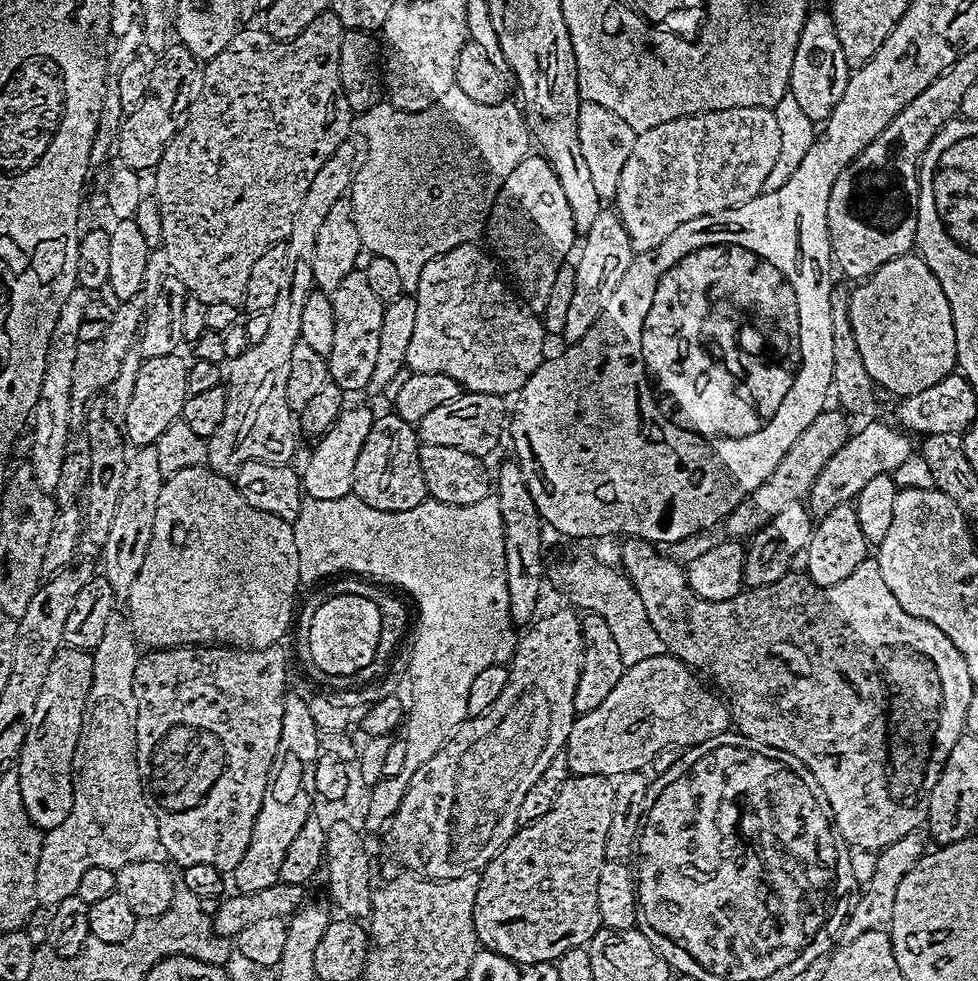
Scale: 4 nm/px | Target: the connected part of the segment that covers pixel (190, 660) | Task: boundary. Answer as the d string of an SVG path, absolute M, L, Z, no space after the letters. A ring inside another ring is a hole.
M181 646L178 648L157 648L143 653L136 661L134 670L134 702L138 706L138 718L136 719L136 761L138 762L138 774L144 787L144 795L148 797L148 803L152 806L152 813L158 822L158 834L160 835L160 848L168 851L167 859L173 865L181 869L186 866L199 866L202 862L206 866L214 866L218 871L230 874L242 862L242 854L246 854L246 846L250 846L250 830L254 826L254 818L258 818L258 810L264 801L266 786L268 785L268 775L274 762L274 754L278 750L278 738L282 738L282 714L284 710L284 698L289 691L288 685L288 660L284 657L283 647L273 646L271 648L230 648L227 646Z

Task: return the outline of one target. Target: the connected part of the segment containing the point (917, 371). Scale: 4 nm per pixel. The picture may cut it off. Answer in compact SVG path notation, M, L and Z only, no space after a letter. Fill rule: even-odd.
M919 254L899 256L886 262L886 266L879 268L868 279L859 281L851 289L848 301L850 322L854 336L858 338L858 350L862 353L866 374L870 374L874 384L883 391L885 388L886 391L893 392L896 398L903 398L929 389L934 383L940 383L947 376L953 375L957 362L950 302L946 302L946 294L938 278L934 278L930 266L926 266Z

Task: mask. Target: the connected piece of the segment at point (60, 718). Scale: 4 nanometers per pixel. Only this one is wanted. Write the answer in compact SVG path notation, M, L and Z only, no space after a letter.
M61 647L54 662L50 662L50 674L46 674L42 694L38 694L38 706L34 706L34 718L30 718L30 730L26 730L26 742L18 761L22 802L28 817L41 830L66 822L66 814L70 814L74 746L91 685L92 653Z

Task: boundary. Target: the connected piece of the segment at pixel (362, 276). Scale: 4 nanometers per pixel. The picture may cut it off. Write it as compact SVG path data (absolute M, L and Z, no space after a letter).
M363 270L346 274L338 290L334 290L330 295L334 306L334 347L326 358L328 378L345 394L360 391L363 393L374 374L374 362L378 359L384 304L366 283L366 274Z

